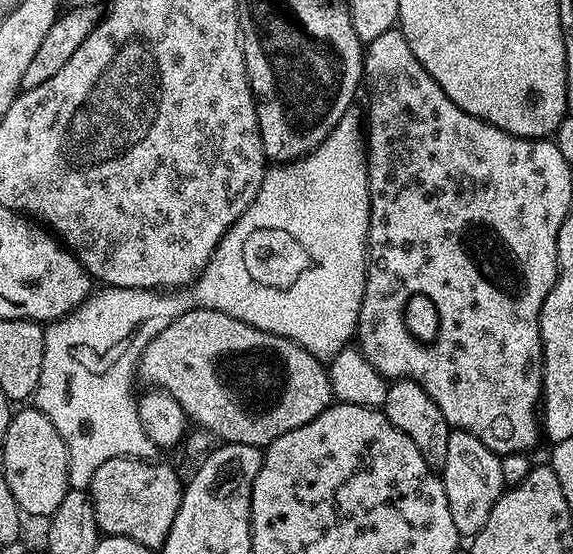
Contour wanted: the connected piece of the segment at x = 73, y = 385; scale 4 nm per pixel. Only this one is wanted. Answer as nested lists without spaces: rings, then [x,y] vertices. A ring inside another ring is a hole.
[[[356,113],[344,115],[310,155],[304,155],[294,163],[278,163],[266,170],[255,201],[220,239],[191,290],[166,293],[161,289],[148,291],[134,287],[97,289],[70,315],[54,319],[45,327],[43,373],[39,373],[35,406],[49,417],[55,429],[59,429],[59,437],[63,437],[67,445],[70,488],[88,488],[95,469],[99,469],[103,461],[115,457],[154,458],[154,445],[147,433],[143,433],[143,425],[139,425],[135,395],[129,389],[133,379],[135,381],[143,349],[147,349],[149,342],[180,316],[177,311],[183,314],[196,307],[215,309],[255,329],[290,339],[322,361],[329,361],[332,355],[338,354],[337,360],[327,367],[334,396],[339,397],[342,403],[384,408],[386,379],[362,357],[360,350],[341,351],[356,336],[359,309],[363,305],[369,246],[369,169],[366,155],[362,116],[360,119]]]

